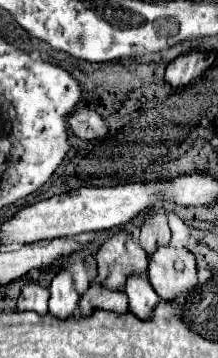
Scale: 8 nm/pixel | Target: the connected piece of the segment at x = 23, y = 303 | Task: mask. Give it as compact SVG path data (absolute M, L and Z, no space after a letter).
M30 283L18 297L18 311L36 311L40 317L48 313L48 289L40 283Z

